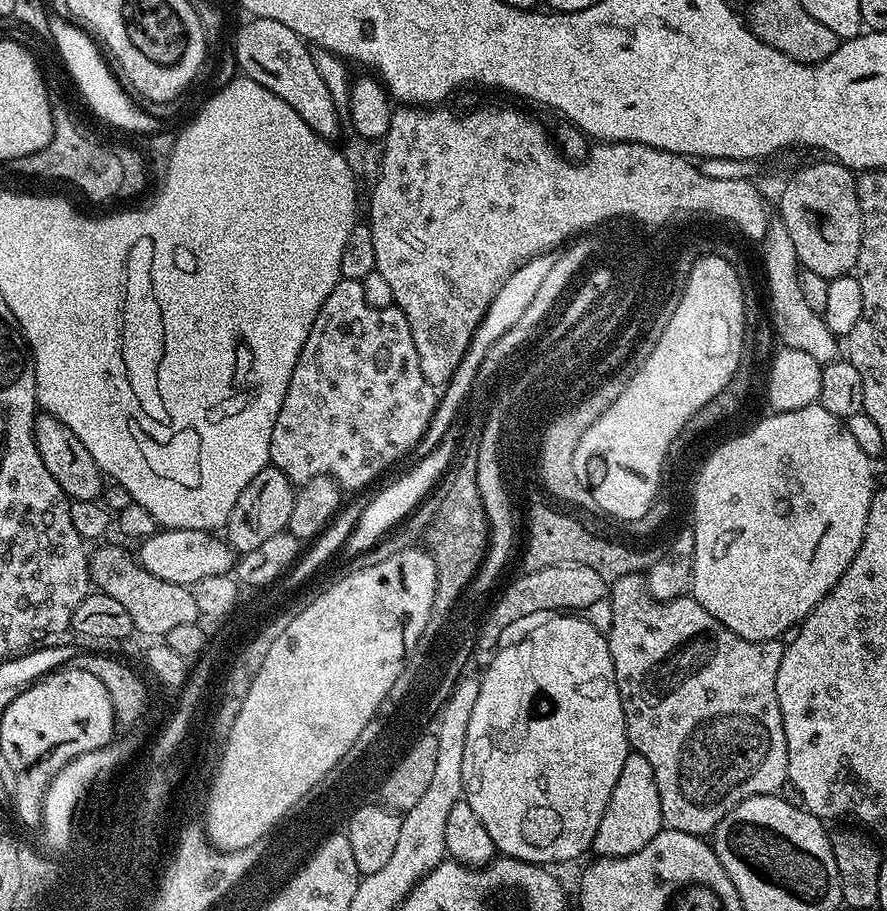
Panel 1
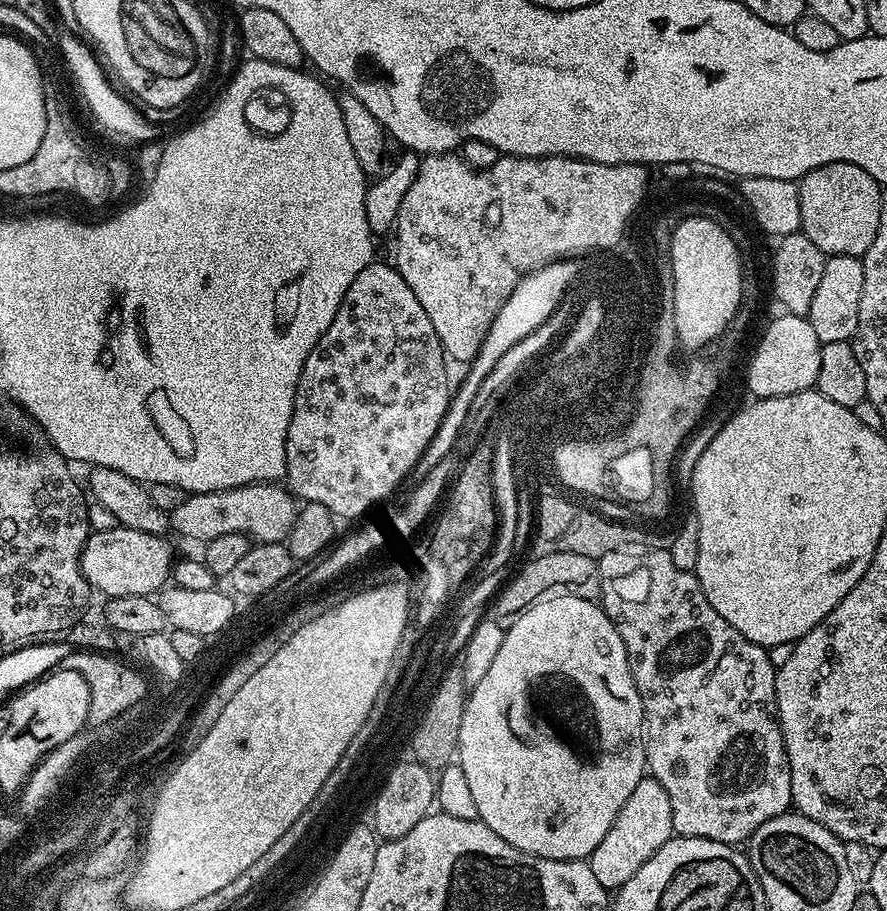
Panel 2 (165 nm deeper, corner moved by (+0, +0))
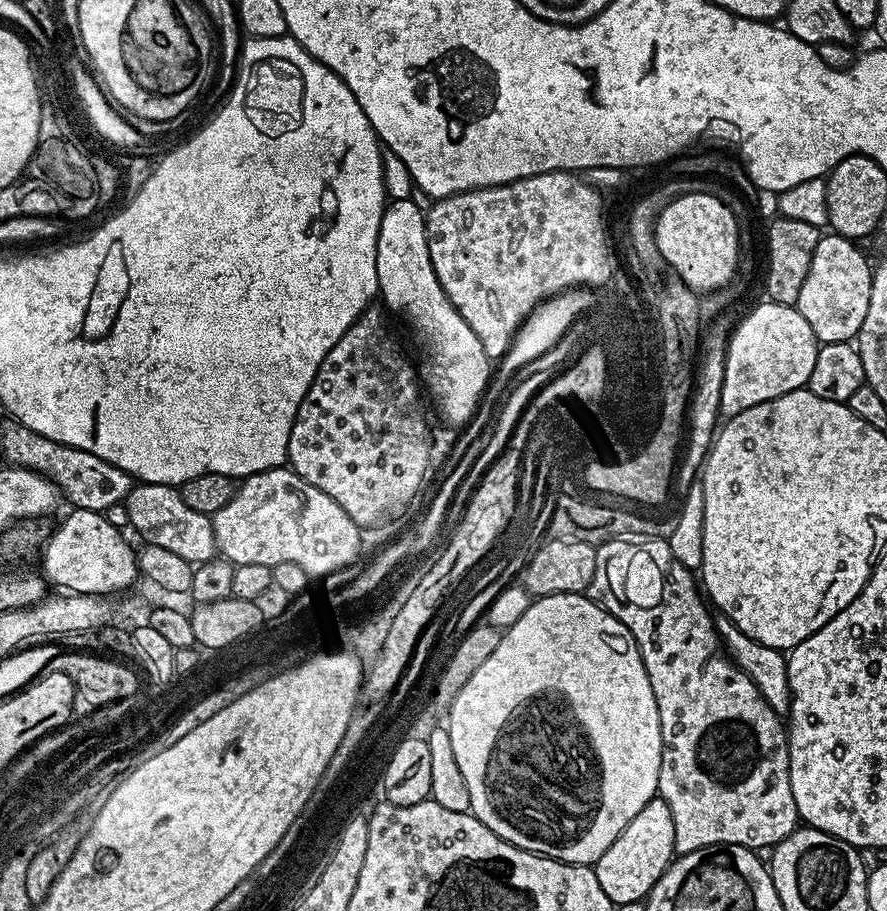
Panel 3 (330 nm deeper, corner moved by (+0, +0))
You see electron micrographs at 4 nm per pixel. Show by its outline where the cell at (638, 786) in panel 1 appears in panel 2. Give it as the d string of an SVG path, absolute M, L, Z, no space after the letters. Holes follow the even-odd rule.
M651 774L645 775L642 782L634 788L634 794L626 800L626 806L618 812L618 818L614 818L614 826L594 846L594 850L586 858L590 870L594 870L594 878L602 882L602 886L609 890L619 890L623 884L630 882L638 870L661 848L666 841L672 839L672 807L670 806L670 794L662 790L662 786Z

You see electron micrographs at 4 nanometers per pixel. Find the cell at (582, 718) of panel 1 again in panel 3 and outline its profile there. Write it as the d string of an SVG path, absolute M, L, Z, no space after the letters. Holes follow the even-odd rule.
M579 592L554 594L533 599L532 604L514 622L514 626L501 635L498 650L470 674L466 686L458 690L452 699L452 708L448 714L447 732L450 734L450 746L454 746L454 759L462 769L462 778L470 790L470 811L482 821L498 838L530 850L539 856L549 856L567 864L595 865L614 838L630 826L630 821L646 802L657 799L660 787L658 774L662 766L662 726L658 718L658 702L654 702L654 690L646 674L646 666L640 657L638 646L630 630L618 618L611 616L591 595Z

